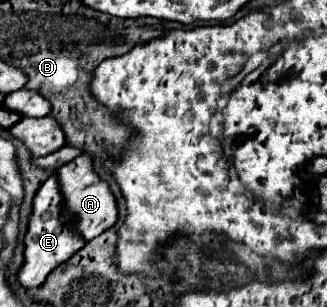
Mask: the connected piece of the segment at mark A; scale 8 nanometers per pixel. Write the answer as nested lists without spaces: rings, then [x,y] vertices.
[[[79,155],[73,161],[65,163],[63,167],[59,167],[55,171],[57,181],[59,181],[59,191],[65,199],[63,203],[63,213],[61,213],[61,223],[71,227],[75,235],[79,235],[81,239],[89,241],[97,235],[101,235],[101,231],[105,231],[107,227],[111,227],[117,219],[117,207],[115,207],[115,197],[109,191],[109,185],[105,181],[101,181],[93,169],[91,169],[91,159],[89,155]]]

